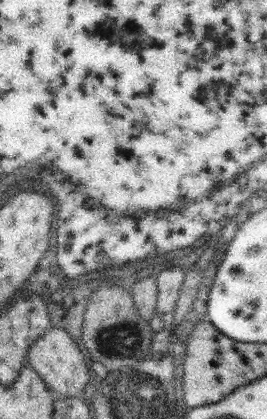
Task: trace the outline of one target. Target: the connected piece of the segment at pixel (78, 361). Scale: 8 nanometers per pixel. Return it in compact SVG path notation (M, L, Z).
M49 328L41 338L35 340L35 344L29 348L27 364L35 370L35 374L59 400L79 398L79 394L83 394L85 384L89 384L91 378L91 370L87 370L87 364L83 362L83 354L79 352L73 338L61 328Z

